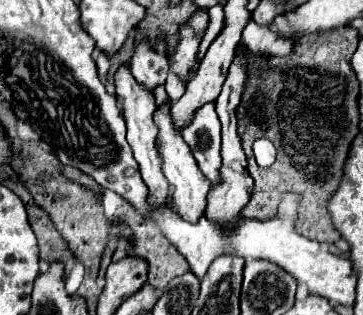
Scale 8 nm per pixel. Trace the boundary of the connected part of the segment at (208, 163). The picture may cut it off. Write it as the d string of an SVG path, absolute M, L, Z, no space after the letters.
M208 102L194 112L190 124L182 128L182 138L188 142L204 176L210 182L216 182L220 168L220 120L214 102Z

